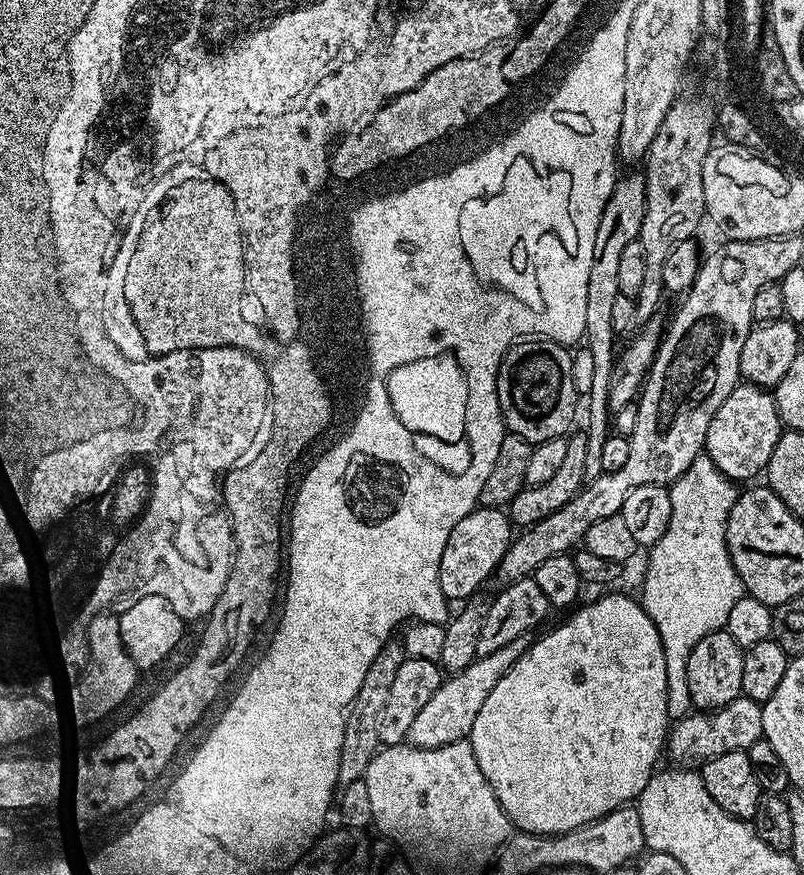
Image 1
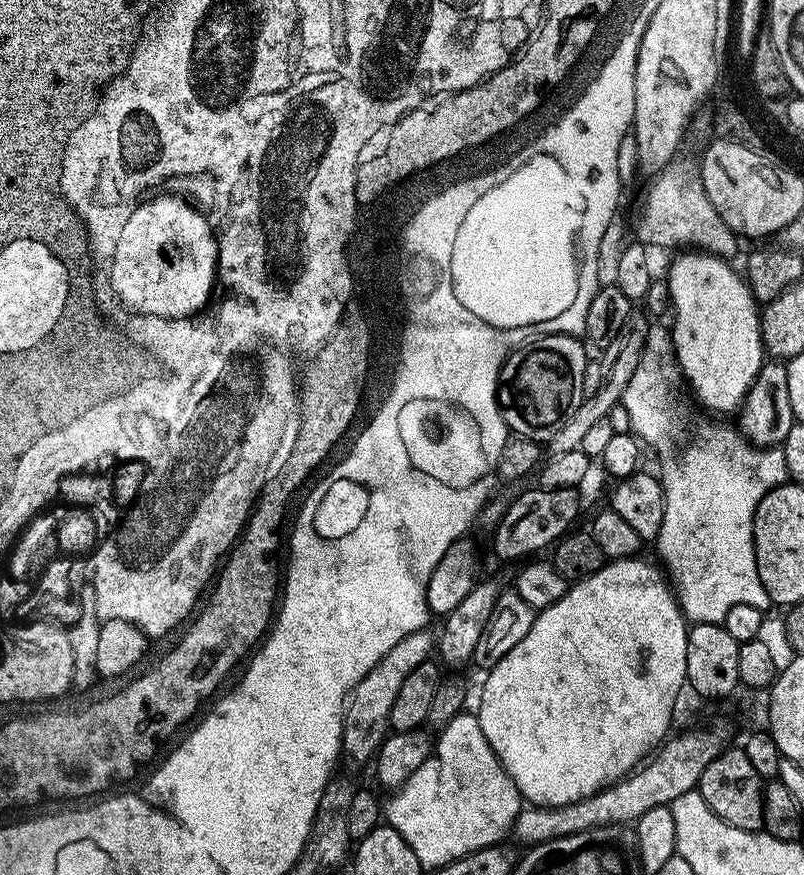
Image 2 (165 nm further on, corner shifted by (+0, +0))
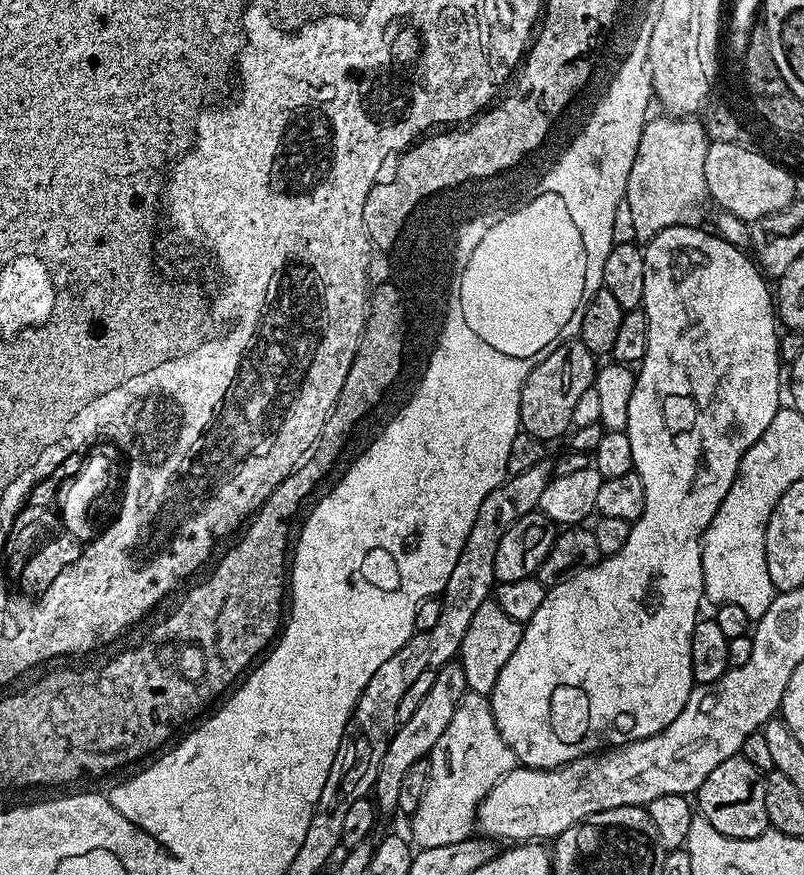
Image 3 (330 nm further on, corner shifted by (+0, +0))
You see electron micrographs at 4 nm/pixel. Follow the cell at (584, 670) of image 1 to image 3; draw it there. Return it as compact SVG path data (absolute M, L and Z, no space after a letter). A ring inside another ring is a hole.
M673 224L671 228L662 230L645 243L642 248L646 270L642 309L648 320L648 345L644 359L638 364L638 371L635 373L626 431L630 438L633 469L636 475L642 478L642 490L646 490L646 506L632 524L630 538L626 538L626 546L622 546L622 550L618 550L616 556L605 556L594 567L582 570L566 578L566 582L545 591L542 606L538 606L534 618L530 618L523 625L524 633L518 642L518 650L514 650L514 654L510 654L510 662L502 666L502 674L498 674L498 682L492 691L490 703L498 730L523 767L560 768L563 764L577 760L579 756L595 753L605 746L619 746L650 738L666 730L666 726L670 726L670 722L674 722L674 718L682 714L682 706L686 706L686 698L690 698L692 693L694 681L690 666L690 638L701 615L700 600L705 599L704 571L700 553L704 531L710 526L714 514L718 514L718 506L722 506L722 498L726 498L746 450L750 450L750 446L754 446L754 442L758 442L758 438L766 434L766 426L770 426L774 414L782 406L780 340L776 337L778 317L774 307L773 289L770 284L768 288L769 281L765 273L743 247L726 242L715 231L704 231L703 227Z

